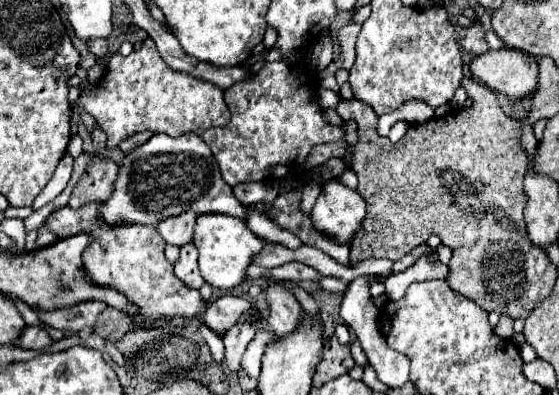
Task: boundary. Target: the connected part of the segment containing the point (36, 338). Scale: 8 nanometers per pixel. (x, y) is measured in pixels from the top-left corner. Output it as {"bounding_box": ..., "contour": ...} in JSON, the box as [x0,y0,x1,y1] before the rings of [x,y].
{"bounding_box":[17,326,53,350],"contour":[[[27,326],[17,342],[17,346],[33,348],[33,350],[43,350],[51,344],[53,344],[53,338],[43,328],[37,328],[37,326]]]}

